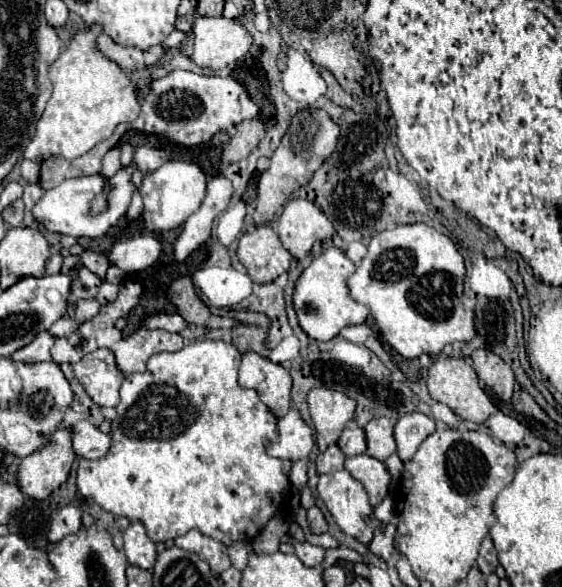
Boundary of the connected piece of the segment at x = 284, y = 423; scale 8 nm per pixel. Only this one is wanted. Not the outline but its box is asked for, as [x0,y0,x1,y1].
[267,408,315,462]

